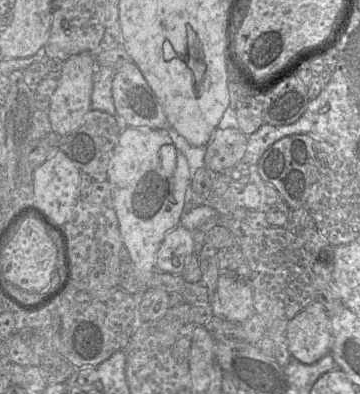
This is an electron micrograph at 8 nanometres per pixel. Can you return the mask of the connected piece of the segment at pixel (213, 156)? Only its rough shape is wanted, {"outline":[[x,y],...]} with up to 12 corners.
{"outline":[[217,128],[206,145],[205,167],[222,173],[243,160],[248,136]]}

